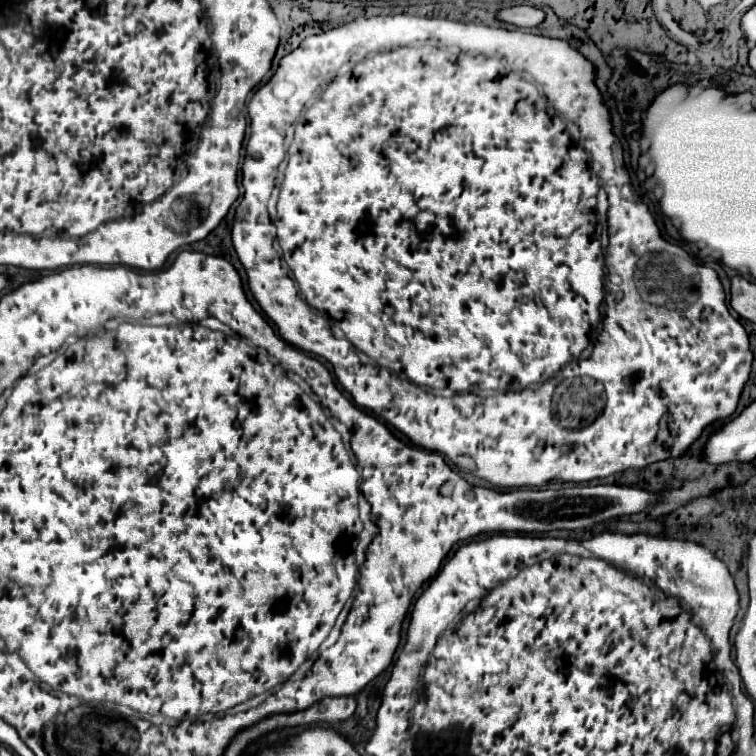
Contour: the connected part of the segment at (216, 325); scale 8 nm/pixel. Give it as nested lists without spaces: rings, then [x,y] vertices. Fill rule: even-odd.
[[[213,316],[206,317],[200,322],[193,323],[193,324],[199,324],[210,330],[222,332],[223,334],[227,336],[236,336],[233,334],[229,326],[227,326],[226,324],[223,324],[220,320],[218,320],[217,318]]]

